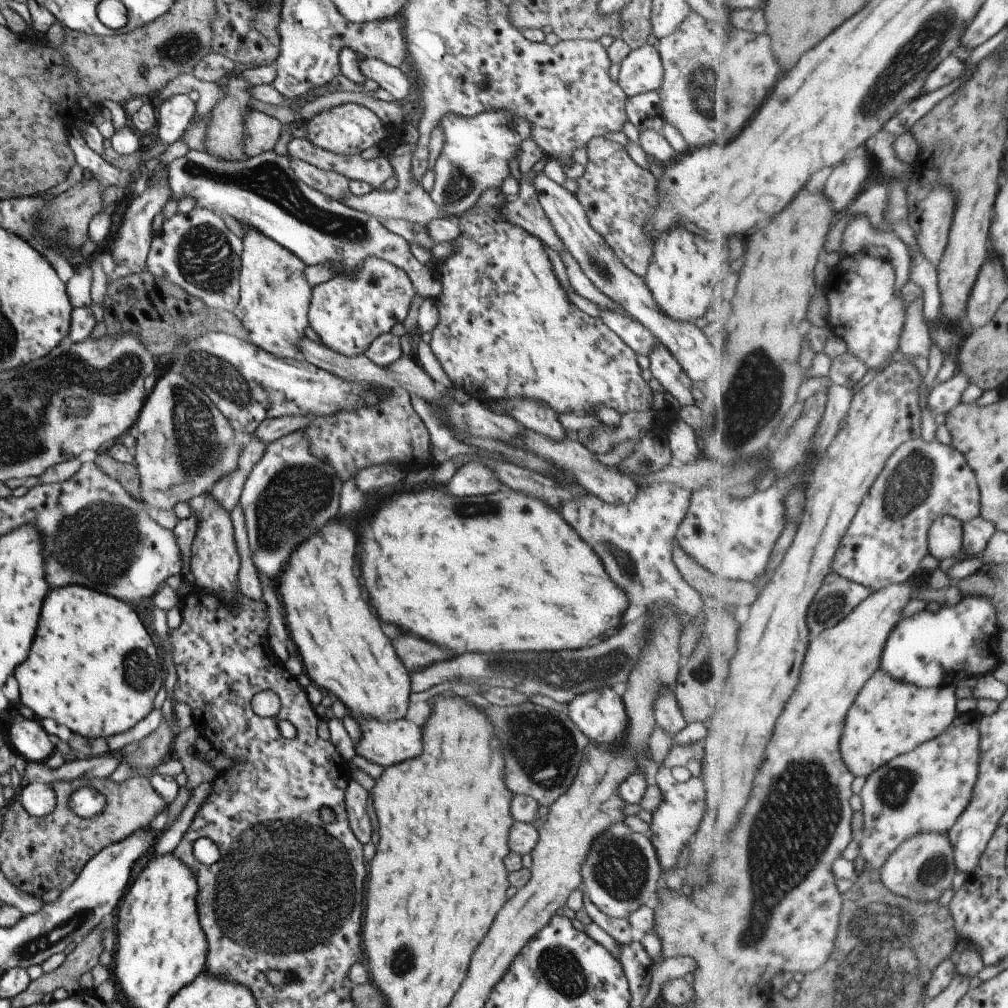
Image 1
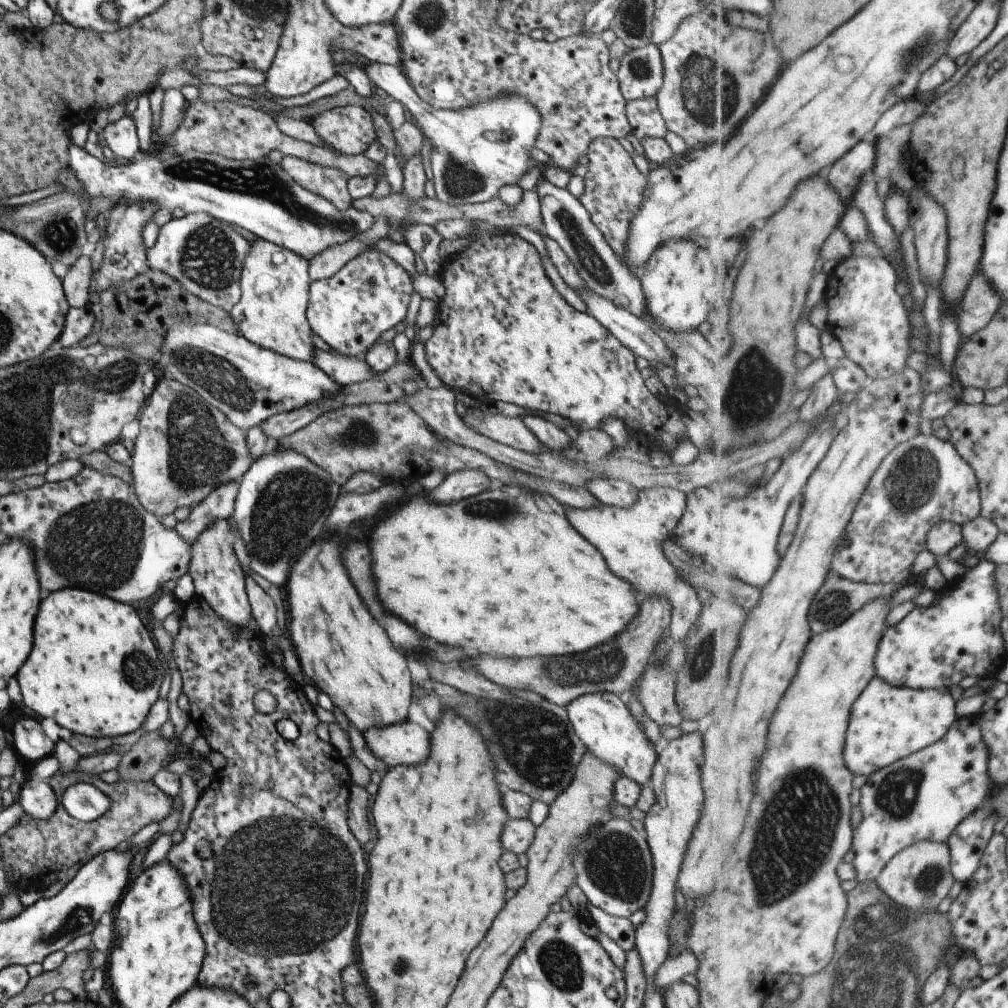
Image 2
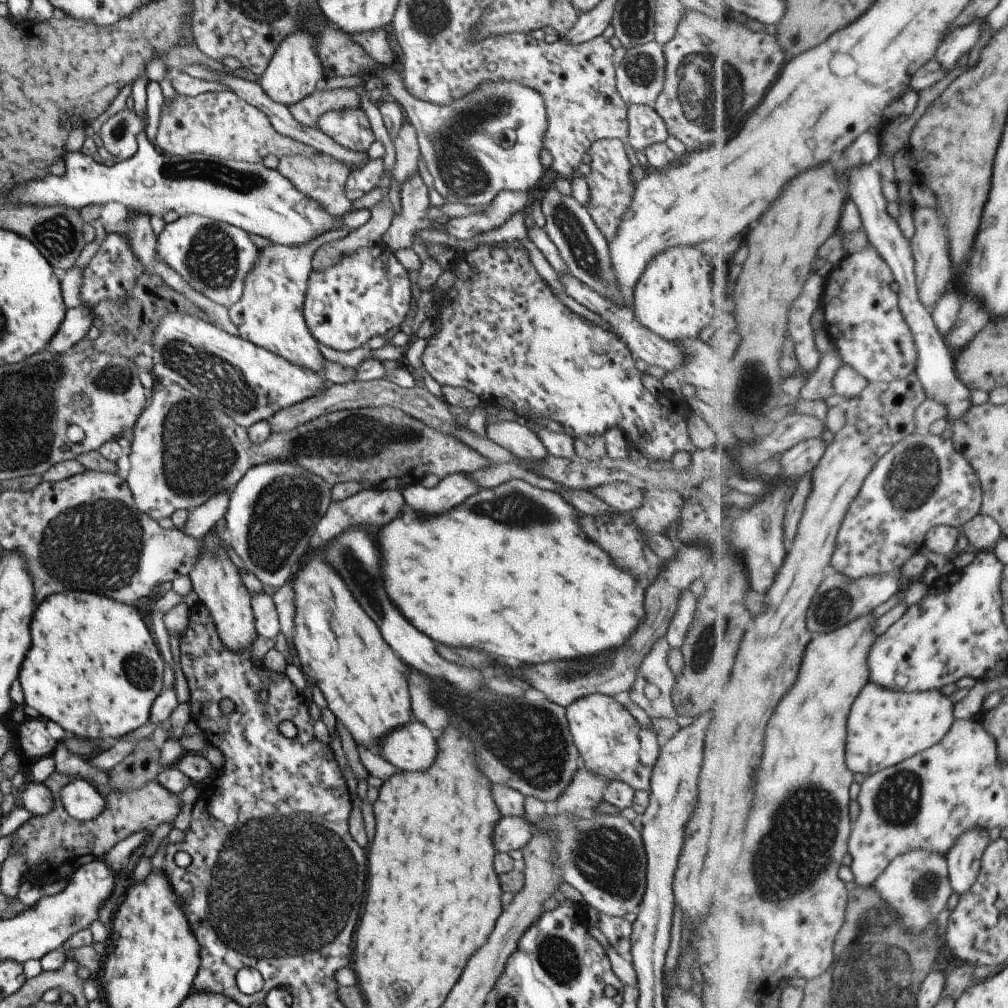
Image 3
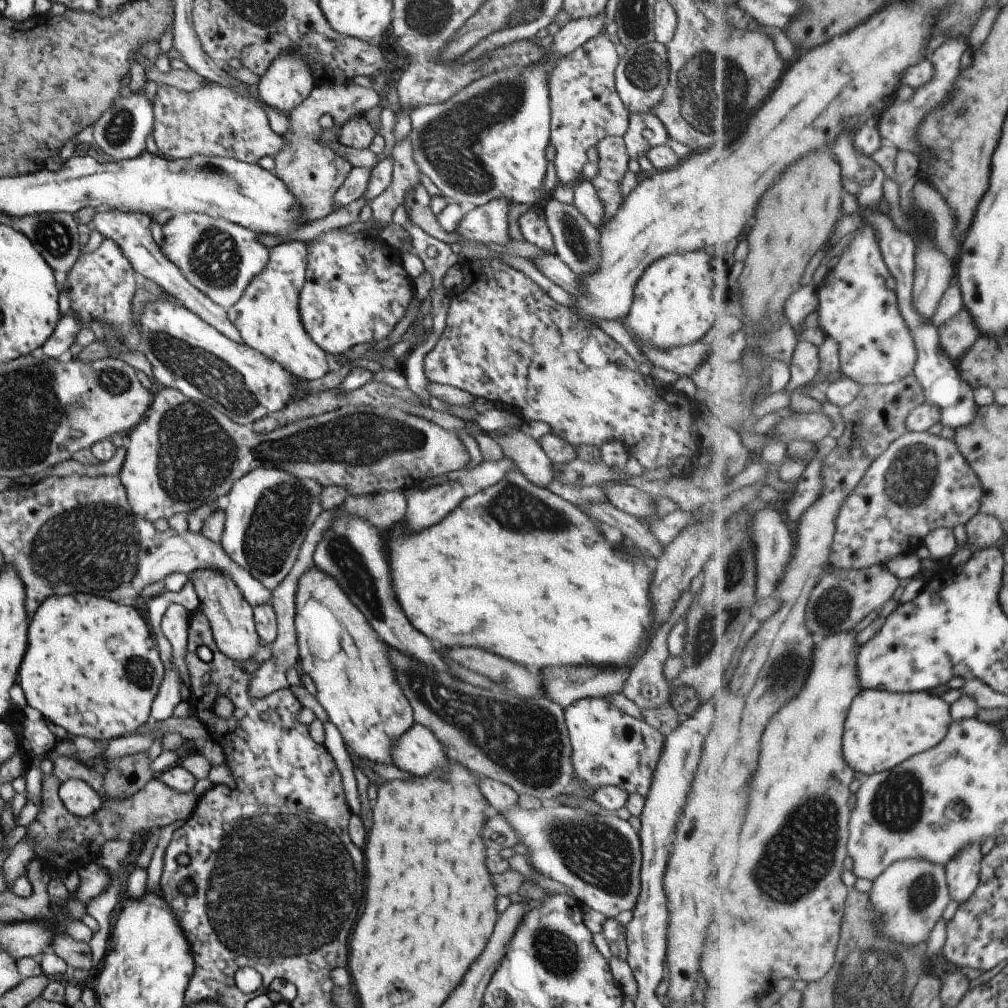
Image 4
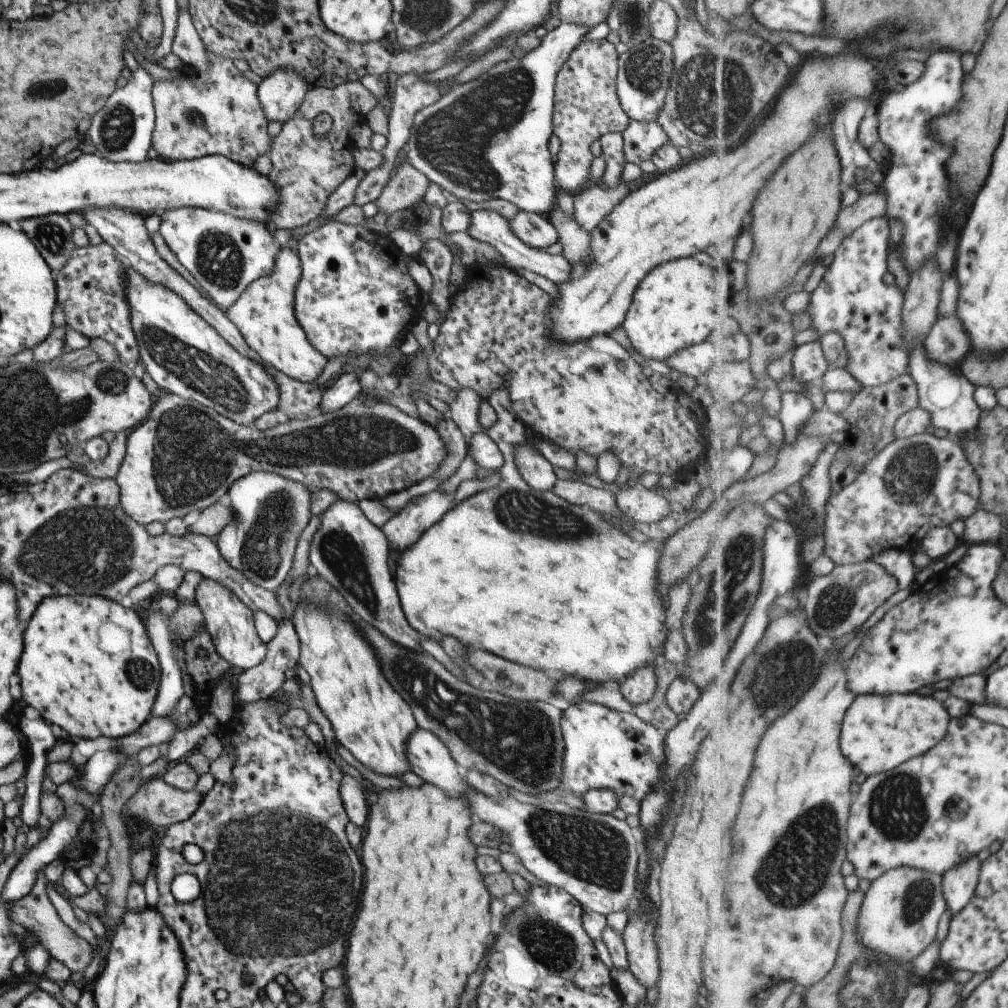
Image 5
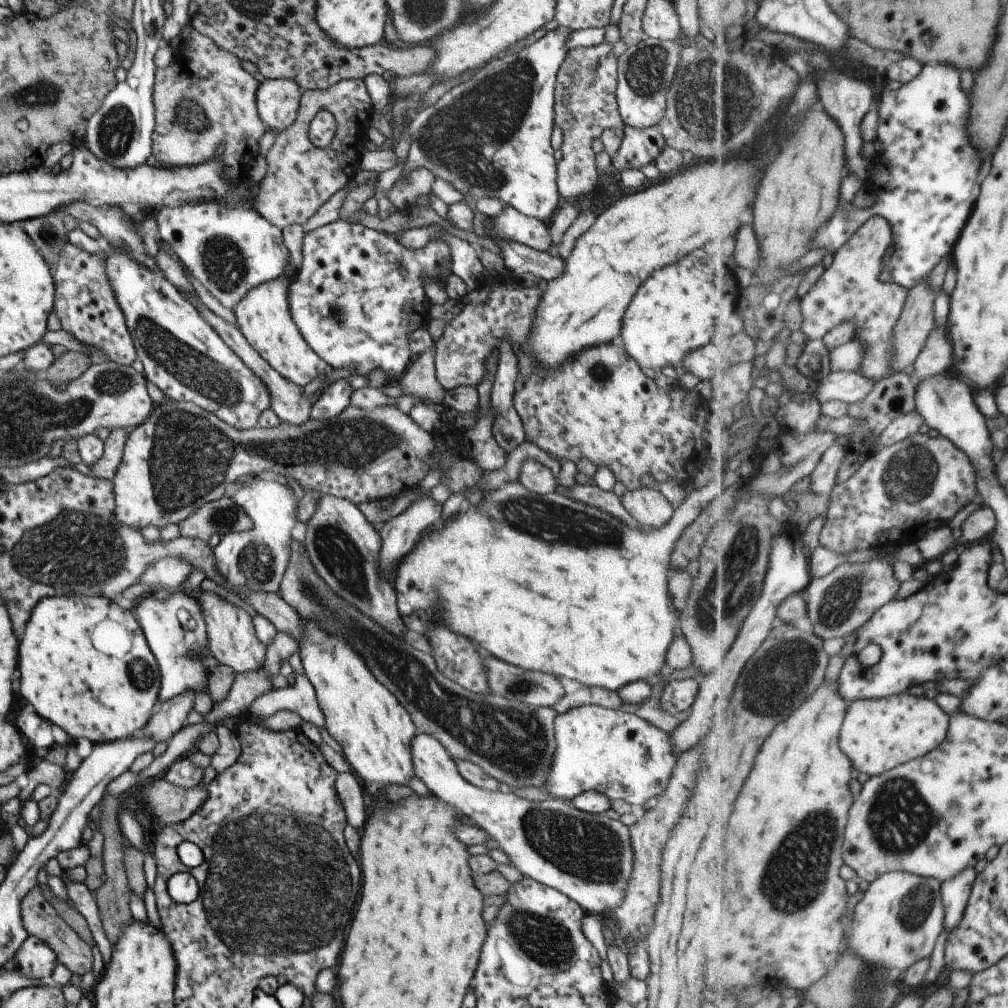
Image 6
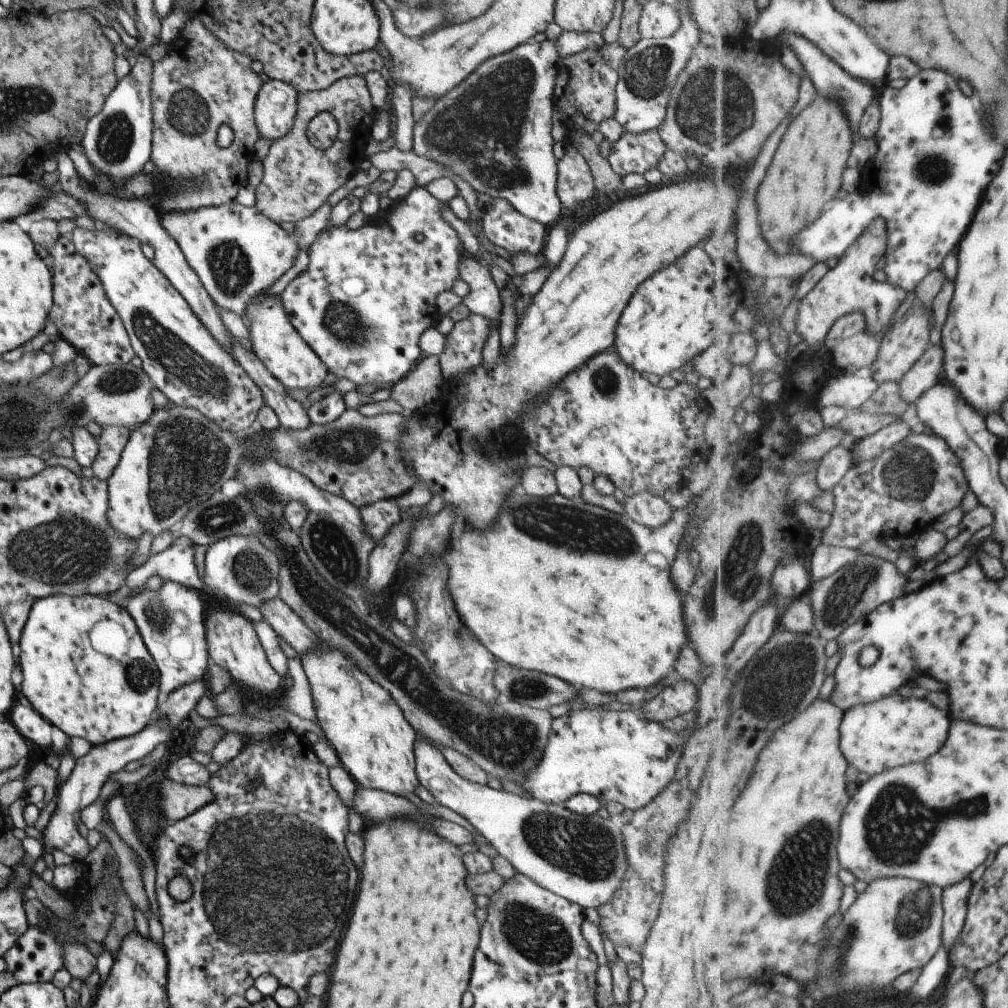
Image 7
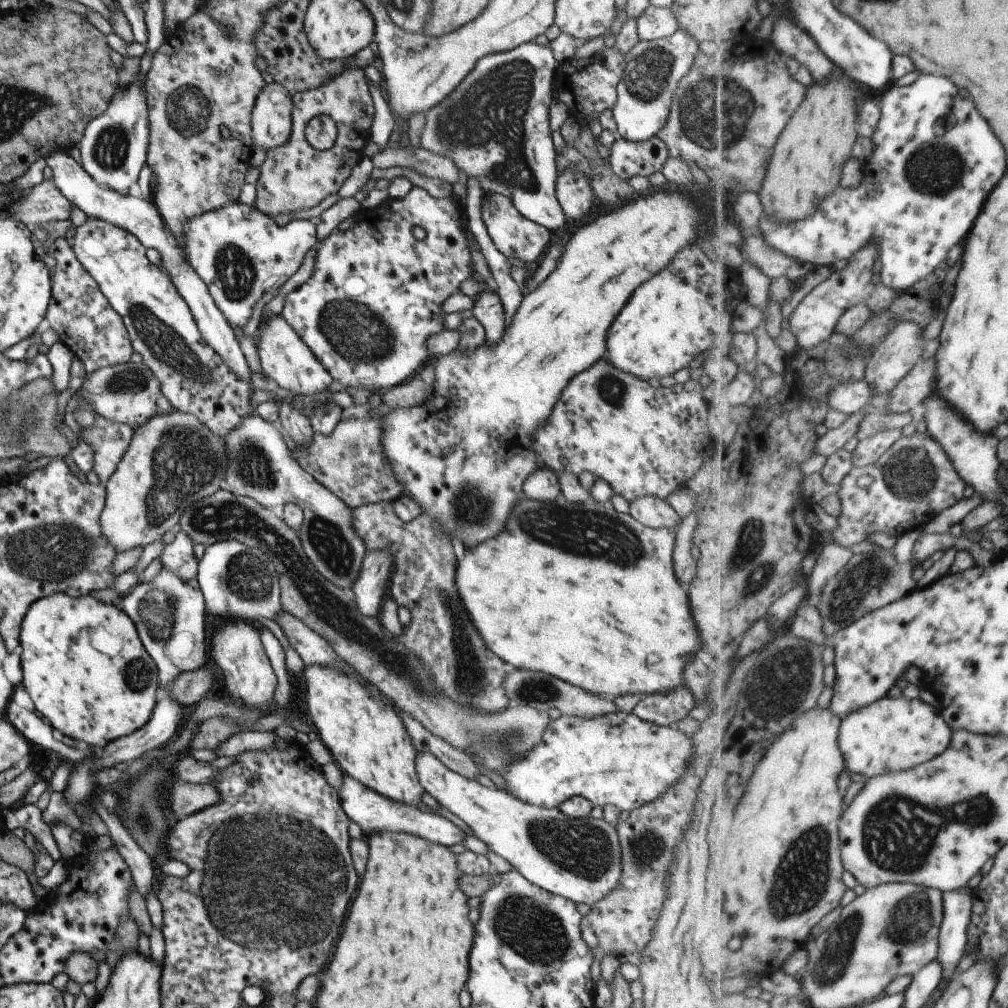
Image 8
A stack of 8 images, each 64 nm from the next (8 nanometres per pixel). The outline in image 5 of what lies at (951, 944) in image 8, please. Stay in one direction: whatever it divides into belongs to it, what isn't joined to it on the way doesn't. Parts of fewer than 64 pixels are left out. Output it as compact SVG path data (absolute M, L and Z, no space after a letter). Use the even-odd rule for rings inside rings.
M973 855L944 874L944 894L952 918L971 902L978 889L981 873L982 862L977 855Z

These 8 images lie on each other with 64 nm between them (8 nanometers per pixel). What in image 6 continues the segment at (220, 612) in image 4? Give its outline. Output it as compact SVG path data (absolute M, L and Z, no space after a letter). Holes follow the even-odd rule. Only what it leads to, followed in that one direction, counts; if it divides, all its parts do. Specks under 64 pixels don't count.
M199 589L196 595L195 600L203 610L204 623L206 624L206 647L212 657L221 665L232 668L236 674L261 668L266 646L257 638L249 614L211 591L204 592Z

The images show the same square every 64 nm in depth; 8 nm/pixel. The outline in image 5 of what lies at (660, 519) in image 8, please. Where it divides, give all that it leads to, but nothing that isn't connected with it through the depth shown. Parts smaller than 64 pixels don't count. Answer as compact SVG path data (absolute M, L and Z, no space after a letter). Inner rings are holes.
M641 485L624 486L614 494L616 507L636 522L655 522L670 514L668 502Z

